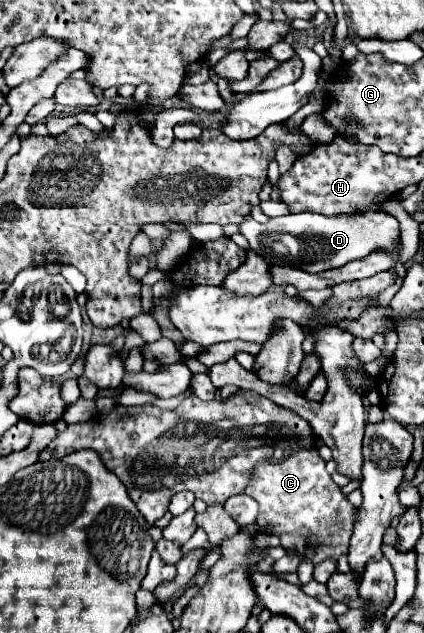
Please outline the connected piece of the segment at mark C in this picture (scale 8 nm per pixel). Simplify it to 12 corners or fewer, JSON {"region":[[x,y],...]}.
{"region":[[316,446],[258,462],[260,532],[314,564],[348,556],[360,508]]}

